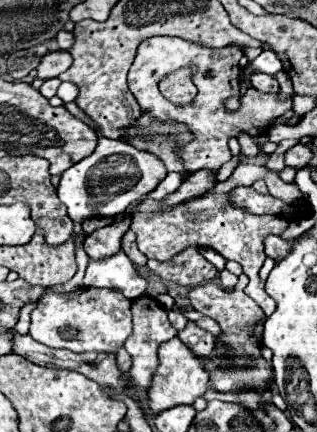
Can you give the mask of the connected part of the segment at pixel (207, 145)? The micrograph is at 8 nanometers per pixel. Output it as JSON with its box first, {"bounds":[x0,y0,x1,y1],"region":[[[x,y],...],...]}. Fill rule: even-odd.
{"bounds":[127,36,295,174],"region":[[[169,36],[149,38],[137,50],[135,62],[127,78],[129,92],[133,94],[139,108],[145,108],[145,112],[149,112],[151,118],[171,124],[185,124],[187,130],[193,134],[193,140],[185,144],[185,148],[179,148],[177,152],[177,156],[181,156],[183,160],[183,170],[187,174],[195,174],[199,170],[217,172],[225,162],[231,160],[231,150],[229,150],[231,138],[239,138],[241,134],[247,134],[257,144],[259,136],[269,132],[273,118],[293,110],[295,94],[287,96],[285,100],[279,100],[279,94],[261,96],[261,94],[241,92],[241,66],[239,66],[241,58],[243,58],[243,50],[239,48],[209,48],[183,38],[169,38]],[[187,66],[197,66],[197,74],[193,76],[193,82],[199,94],[195,96],[191,106],[167,104],[161,96],[157,96],[157,82],[163,76]],[[229,96],[239,96],[241,100],[239,112],[229,114],[223,110],[223,102]]]}

